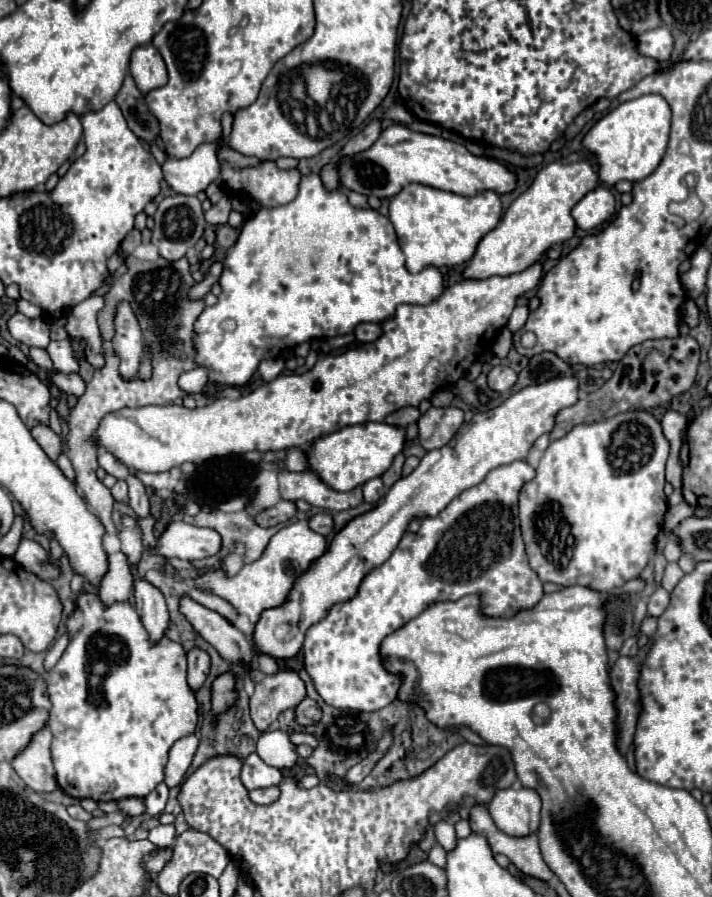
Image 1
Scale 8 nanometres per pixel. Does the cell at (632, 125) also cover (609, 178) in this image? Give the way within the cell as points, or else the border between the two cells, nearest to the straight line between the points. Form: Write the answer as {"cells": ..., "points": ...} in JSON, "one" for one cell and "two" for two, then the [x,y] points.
{"cells":"one","points":[[621,127],[609,163]]}

